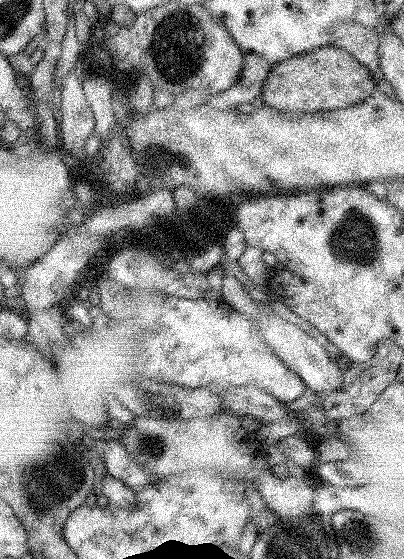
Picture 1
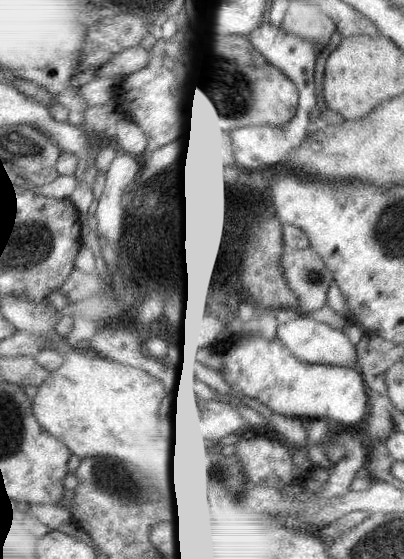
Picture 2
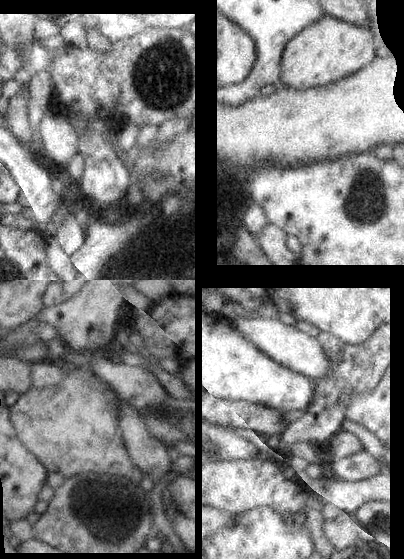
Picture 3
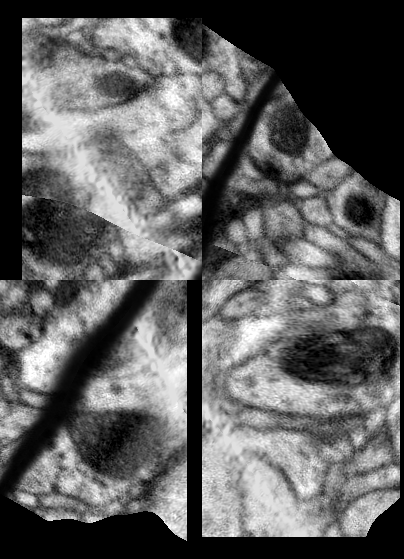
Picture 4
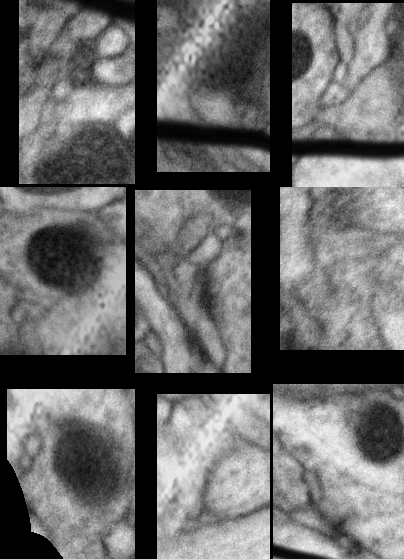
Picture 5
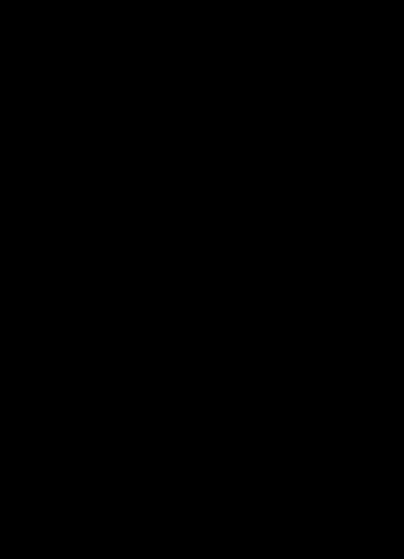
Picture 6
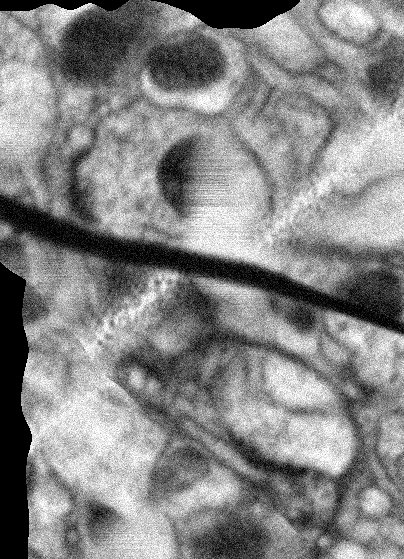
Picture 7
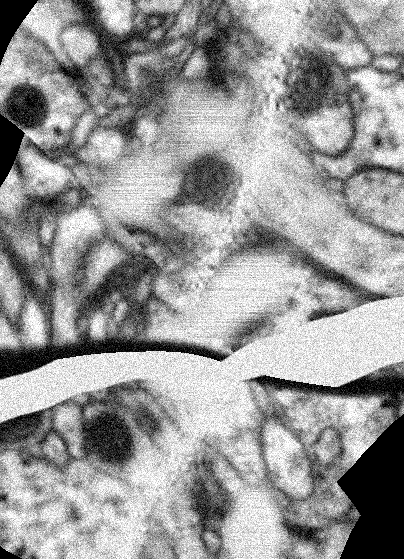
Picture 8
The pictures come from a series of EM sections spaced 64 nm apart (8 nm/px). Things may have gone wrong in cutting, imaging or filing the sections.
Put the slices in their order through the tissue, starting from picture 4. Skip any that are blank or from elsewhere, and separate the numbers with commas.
4, 7, 2, 5, 3, 1, 8

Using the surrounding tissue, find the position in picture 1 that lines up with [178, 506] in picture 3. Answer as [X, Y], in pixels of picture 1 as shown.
[117, 475]

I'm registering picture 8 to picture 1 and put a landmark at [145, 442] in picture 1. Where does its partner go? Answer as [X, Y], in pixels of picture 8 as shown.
[108, 432]

